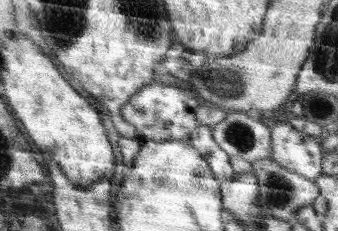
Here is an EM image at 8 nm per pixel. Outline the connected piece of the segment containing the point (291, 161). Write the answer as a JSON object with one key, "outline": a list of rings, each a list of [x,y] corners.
{"outline":[[[275,121],[270,126],[271,162],[277,163],[281,169],[314,180],[322,174],[322,152],[315,136],[307,131],[299,131],[288,121]]]}

